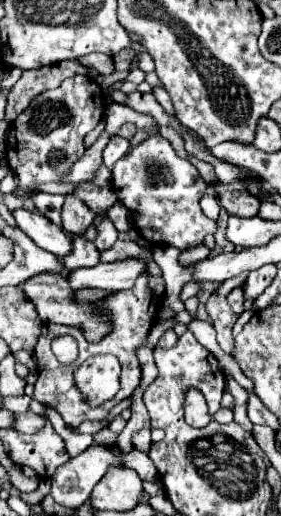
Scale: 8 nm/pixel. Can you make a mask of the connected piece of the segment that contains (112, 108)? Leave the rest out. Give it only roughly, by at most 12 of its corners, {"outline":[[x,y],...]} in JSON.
{"outline":[[110,103],[106,109],[104,131],[118,135],[124,123],[156,127],[152,117],[126,105]]}

